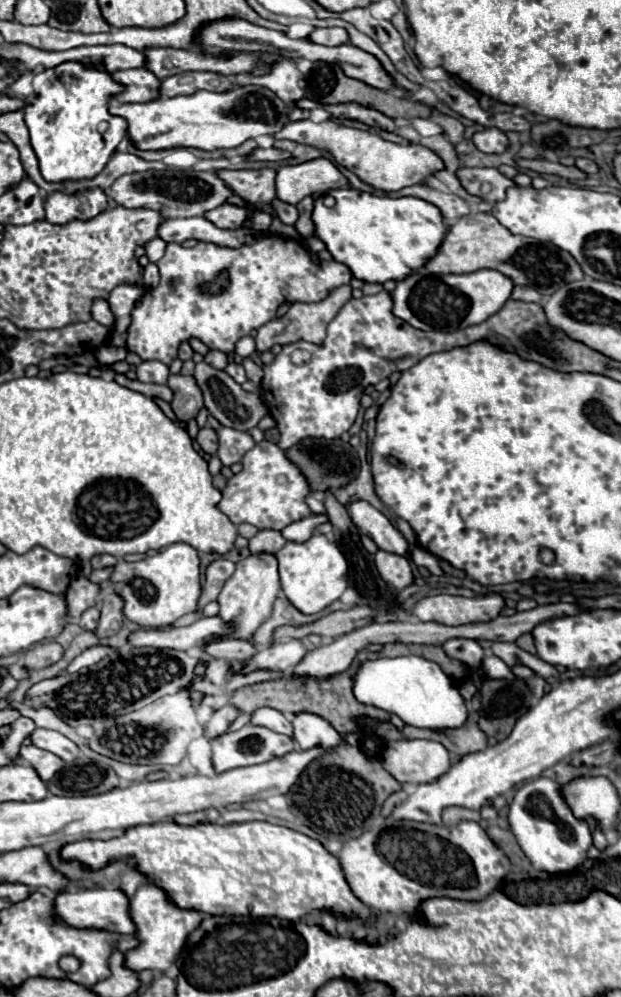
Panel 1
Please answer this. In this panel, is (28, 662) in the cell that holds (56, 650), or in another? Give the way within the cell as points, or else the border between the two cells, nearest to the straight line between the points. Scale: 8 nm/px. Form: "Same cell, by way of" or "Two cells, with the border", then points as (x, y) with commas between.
Same cell, by way of (41, 655)

